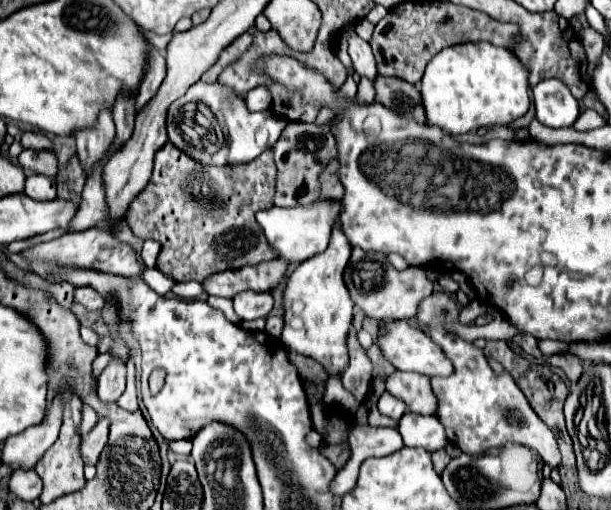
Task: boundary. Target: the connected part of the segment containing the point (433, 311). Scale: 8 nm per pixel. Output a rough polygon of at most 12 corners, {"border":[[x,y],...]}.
{"border":[[434,292],[416,316],[452,360],[432,378],[438,420],[464,454],[516,442],[560,466],[554,432],[482,350],[446,332]]}

